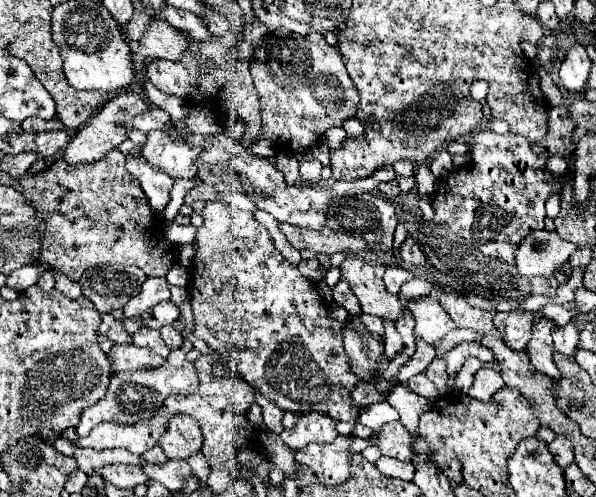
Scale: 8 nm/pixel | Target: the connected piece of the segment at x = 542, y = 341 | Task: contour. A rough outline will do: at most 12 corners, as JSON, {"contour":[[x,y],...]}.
{"contour":[[540,320],[526,352],[534,368],[554,380],[554,364],[552,320]]}

